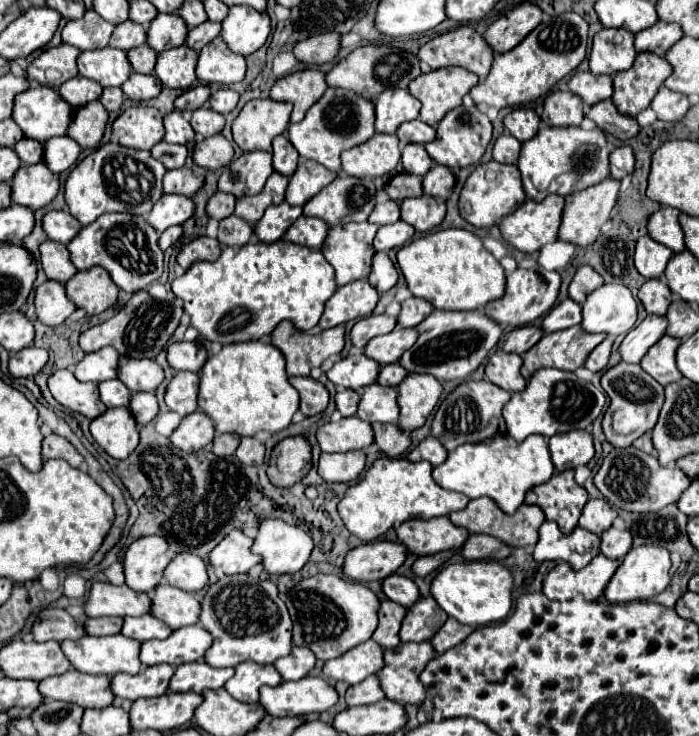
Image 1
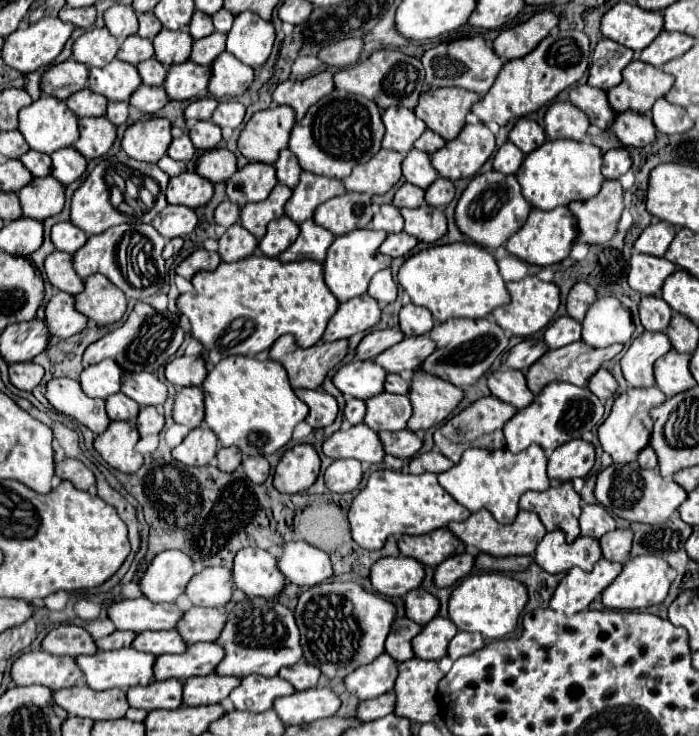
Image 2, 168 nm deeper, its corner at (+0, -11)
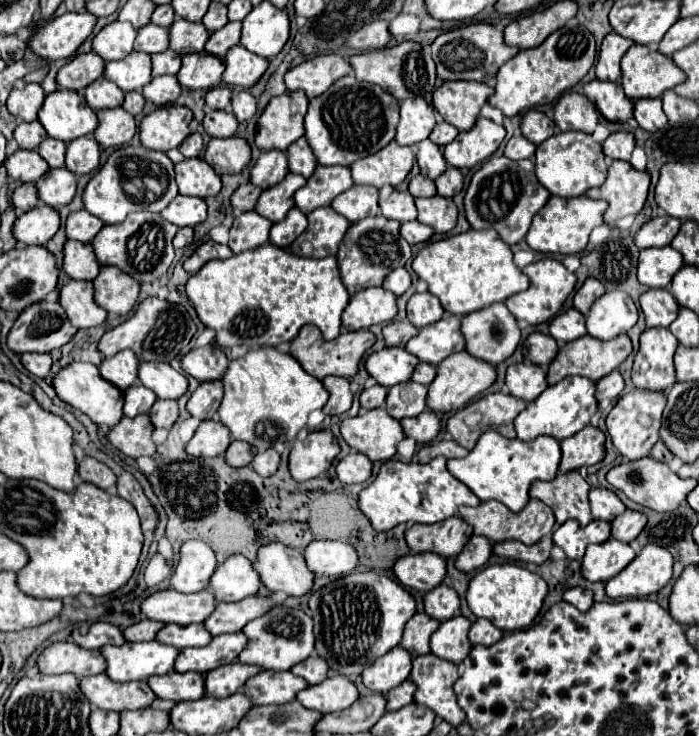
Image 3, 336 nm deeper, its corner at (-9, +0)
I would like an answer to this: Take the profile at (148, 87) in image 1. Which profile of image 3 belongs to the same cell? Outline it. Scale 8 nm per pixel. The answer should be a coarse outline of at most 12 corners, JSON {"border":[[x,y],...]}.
{"border":[[158,76],[144,86],[144,98],[170,106],[180,94],[176,76]]}

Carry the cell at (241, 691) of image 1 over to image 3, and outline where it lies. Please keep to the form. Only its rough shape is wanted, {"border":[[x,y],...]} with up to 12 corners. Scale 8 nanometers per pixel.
{"border":[[262,670],[242,686],[252,704],[284,704],[306,686]]}

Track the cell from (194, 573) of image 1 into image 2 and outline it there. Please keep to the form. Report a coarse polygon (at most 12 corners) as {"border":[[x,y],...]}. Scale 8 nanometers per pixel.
{"border":[[207,567],[187,585],[199,607],[223,607],[235,591],[231,569]]}

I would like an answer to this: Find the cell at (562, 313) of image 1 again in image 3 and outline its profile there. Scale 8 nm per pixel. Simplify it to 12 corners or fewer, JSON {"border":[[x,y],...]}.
{"border":[[576,308],[550,322],[550,334],[566,344],[586,334],[584,314]]}

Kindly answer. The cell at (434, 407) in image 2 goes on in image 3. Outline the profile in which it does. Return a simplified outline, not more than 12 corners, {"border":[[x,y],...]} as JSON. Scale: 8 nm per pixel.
{"border":[[450,354],[436,366],[426,406],[456,412],[496,380],[494,366]]}

